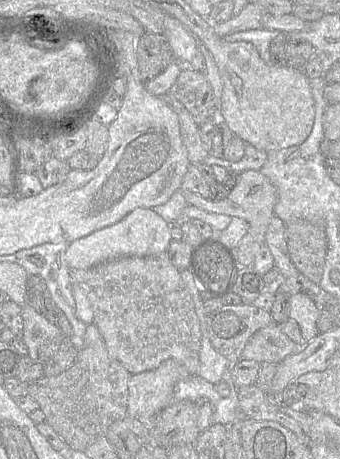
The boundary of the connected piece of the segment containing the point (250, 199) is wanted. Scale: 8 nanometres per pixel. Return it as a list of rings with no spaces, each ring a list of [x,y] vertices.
[[[248,170],[237,175],[237,183],[230,190],[229,195],[220,201],[205,199],[198,194],[183,191],[187,205],[195,206],[204,211],[227,215],[231,218],[244,219],[249,229],[239,244],[231,249],[240,267],[251,267],[260,248],[265,245],[265,235],[271,218],[274,216],[274,207],[277,202],[275,186],[260,171]]]

